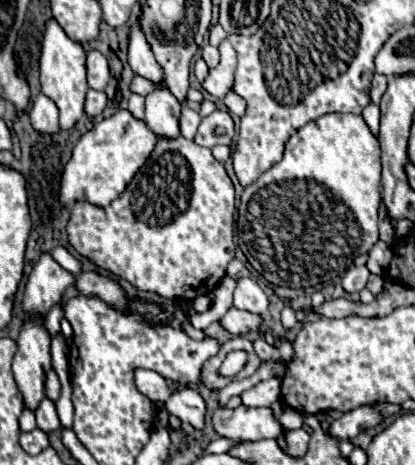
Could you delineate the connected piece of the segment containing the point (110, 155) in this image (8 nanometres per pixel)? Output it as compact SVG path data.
M118 110L110 118L94 124L80 142L74 146L72 158L64 168L60 182L60 204L70 204L74 200L88 200L98 206L108 206L118 198L138 168L148 160L156 142L160 138L144 124L144 120L134 118L128 110Z

